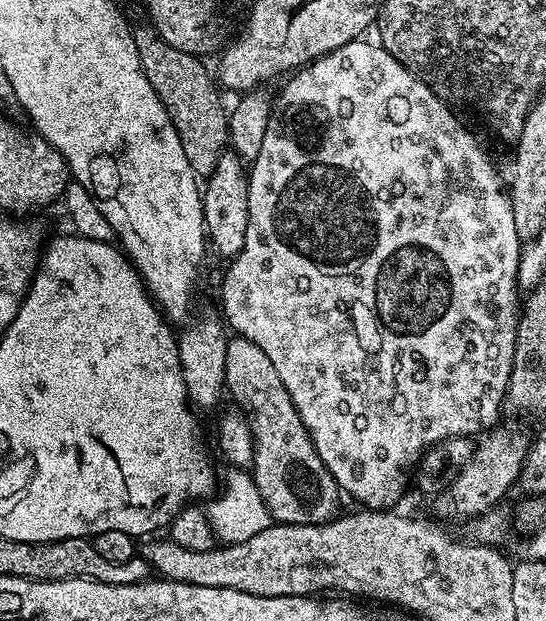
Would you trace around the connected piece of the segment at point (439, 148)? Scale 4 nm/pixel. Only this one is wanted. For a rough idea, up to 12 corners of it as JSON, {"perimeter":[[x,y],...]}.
{"perimeter":[[378,41],[287,79],[222,317],[344,495],[504,413],[521,243]]}

